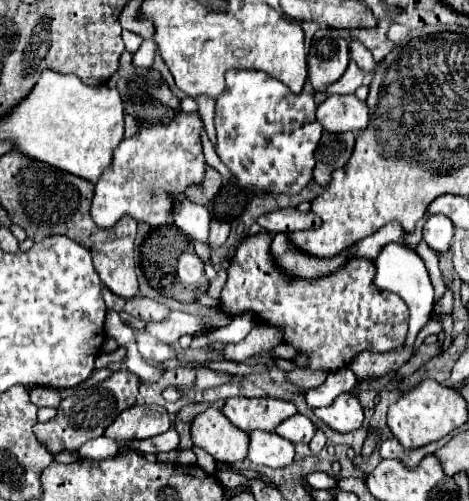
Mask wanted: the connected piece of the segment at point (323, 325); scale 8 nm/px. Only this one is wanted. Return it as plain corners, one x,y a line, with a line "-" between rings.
260,232
246,236
236,248
220,296
226,314
252,310
260,320
282,326
286,342
300,354
310,356
310,368
338,370
362,350
388,352
404,344
408,308
400,296
374,286
372,278
376,270
372,262
348,260
338,272
316,282
288,280
270,258
270,242
272,234

